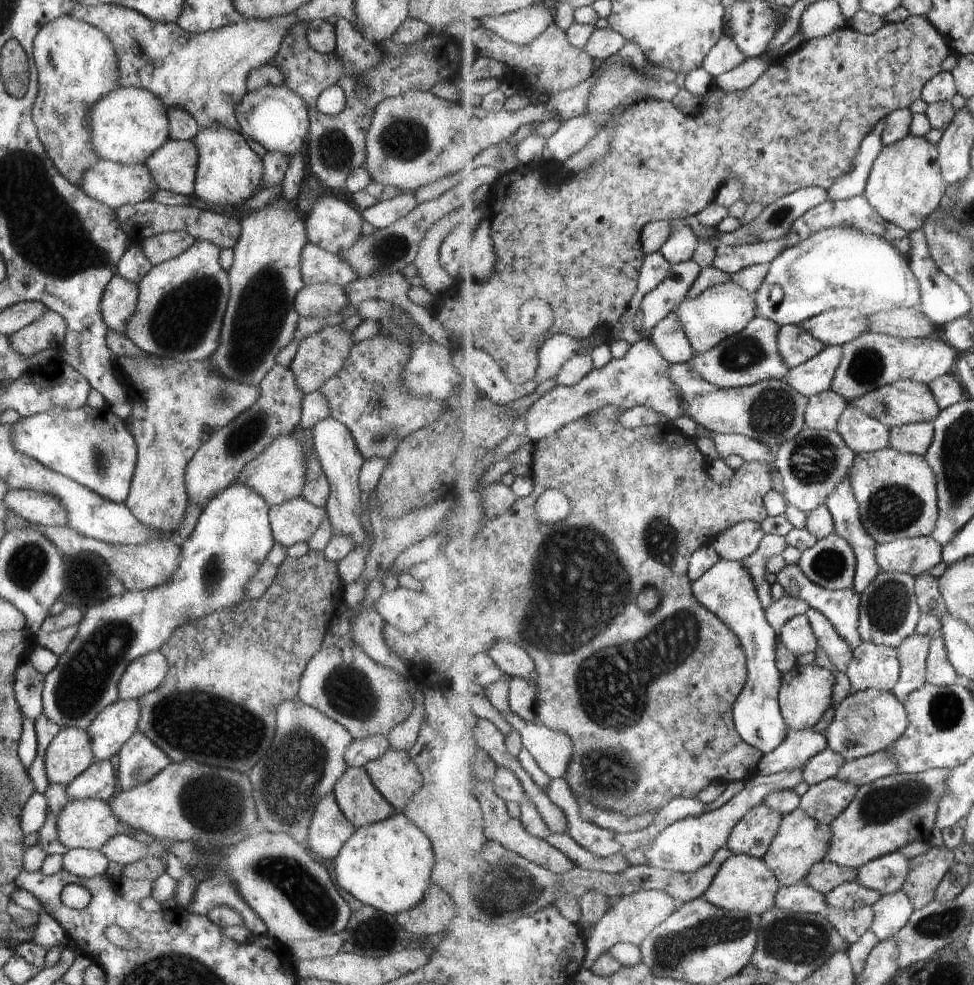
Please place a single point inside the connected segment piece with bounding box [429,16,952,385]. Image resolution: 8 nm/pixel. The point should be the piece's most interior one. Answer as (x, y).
(802, 124)

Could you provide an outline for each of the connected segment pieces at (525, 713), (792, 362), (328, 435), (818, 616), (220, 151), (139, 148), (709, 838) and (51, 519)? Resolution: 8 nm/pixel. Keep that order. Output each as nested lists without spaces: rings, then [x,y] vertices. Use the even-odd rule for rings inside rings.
[[[512,677],[510,682],[509,702],[511,711],[527,722],[538,722],[536,696],[538,683],[521,677]]]
[[[783,325],[778,337],[781,356],[789,368],[795,368],[814,359],[826,344],[814,337],[803,325]]]
[[[330,416],[323,420],[319,419],[309,432],[312,436],[312,448],[328,480],[330,491],[323,507],[332,528],[332,536],[345,537],[352,541],[354,547],[359,547],[368,538],[360,523],[362,506],[360,505],[358,474],[363,462],[361,453],[357,450],[349,429]]]
[[[811,608],[806,615],[809,617],[819,646],[824,650],[834,668],[847,674],[850,660],[853,660],[854,650],[851,650],[849,643],[839,636],[835,626],[825,614]]]
[[[215,122],[201,129],[192,138],[198,159],[194,180],[194,196],[221,206],[235,206],[250,199],[257,191],[263,189],[262,160],[250,148],[249,141],[240,133],[225,127],[219,127]]]
[[[119,86],[89,109],[86,128],[93,150],[100,159],[126,165],[144,164],[169,140],[167,113],[164,104],[152,92],[135,86]]]
[[[804,767],[794,768],[793,770],[784,770],[769,776],[757,774],[757,776],[752,779],[746,780],[744,782],[744,789],[733,796],[729,802],[725,803],[722,807],[718,809],[709,811],[699,818],[686,818],[668,826],[653,843],[653,846],[648,850],[643,852],[645,854],[646,860],[648,860],[649,866],[653,867],[663,867],[664,869],[669,869],[680,873],[696,873],[700,871],[703,867],[707,867],[709,863],[712,862],[713,857],[720,851],[725,845],[728,844],[729,839],[732,838],[733,829],[743,820],[749,811],[753,807],[760,805],[768,798],[769,794],[773,791],[794,789],[798,784],[804,781]]]
[[[7,489],[2,502],[7,509],[30,523],[58,527],[66,524],[66,510],[50,494],[29,489]]]

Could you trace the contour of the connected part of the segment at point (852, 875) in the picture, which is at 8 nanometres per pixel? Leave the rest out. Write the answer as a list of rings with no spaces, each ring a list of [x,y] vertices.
[[[821,861],[812,868],[812,872],[803,882],[809,883],[823,894],[833,892],[845,883],[854,883],[860,876],[860,870],[835,864],[833,861]]]

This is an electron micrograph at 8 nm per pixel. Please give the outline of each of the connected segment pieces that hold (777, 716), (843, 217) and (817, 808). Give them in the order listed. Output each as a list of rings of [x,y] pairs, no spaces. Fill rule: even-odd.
[[[721,559],[704,577],[692,581],[696,597],[711,612],[720,616],[740,637],[748,658],[748,684],[736,700],[734,720],[747,744],[769,754],[783,744],[788,726],[780,707],[783,673],[777,666],[777,631],[769,624],[756,584],[743,561]]]
[[[859,195],[850,199],[832,201],[827,199],[823,204],[811,209],[806,215],[793,223],[792,229],[786,234],[788,241],[784,250],[789,247],[801,244],[811,236],[830,228],[857,229],[868,235],[875,235],[887,242],[890,242],[907,260],[912,255],[912,246],[910,245],[910,232],[904,228],[885,220],[880,212],[869,202],[865,195]]]
[[[831,777],[813,785],[802,797],[800,807],[818,820],[819,824],[831,824],[856,798],[860,786]]]

